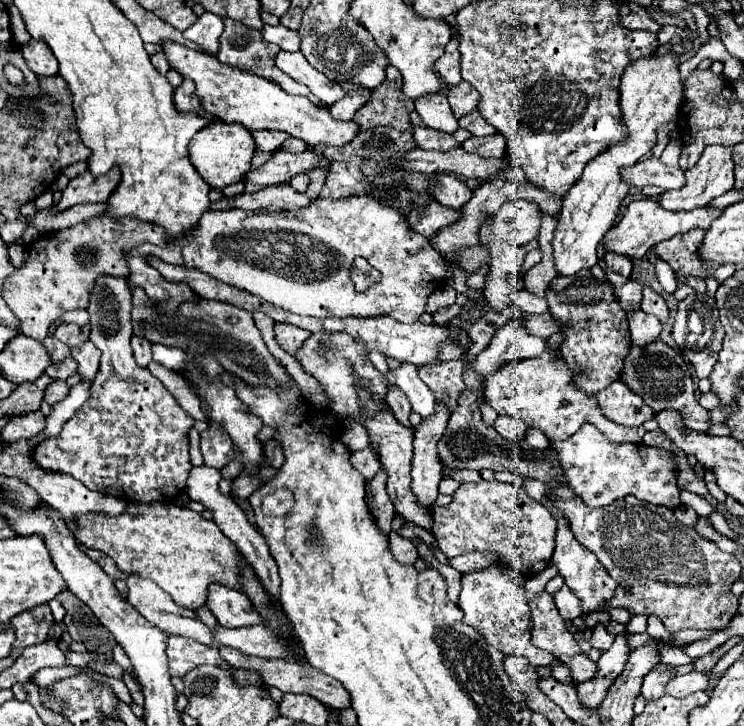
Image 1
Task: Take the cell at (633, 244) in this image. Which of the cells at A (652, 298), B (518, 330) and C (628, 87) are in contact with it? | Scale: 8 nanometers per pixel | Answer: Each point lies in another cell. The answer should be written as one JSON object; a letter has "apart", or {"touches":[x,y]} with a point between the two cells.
{"A":"apart","B":"apart","C":{"touches":[606,232]}}

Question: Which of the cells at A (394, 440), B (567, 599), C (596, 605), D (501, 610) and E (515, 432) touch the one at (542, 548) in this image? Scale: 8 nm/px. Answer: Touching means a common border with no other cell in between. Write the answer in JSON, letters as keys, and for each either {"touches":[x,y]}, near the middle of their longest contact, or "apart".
{"A":{"touches":[432,520]},"B":"apart","C":{"touches":[555,534]},"D":{"touches":[515,568]},"E":"apart"}

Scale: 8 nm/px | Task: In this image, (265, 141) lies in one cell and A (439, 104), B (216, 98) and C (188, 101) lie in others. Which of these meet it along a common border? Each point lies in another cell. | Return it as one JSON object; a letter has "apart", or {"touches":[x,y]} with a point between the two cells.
{"A":"apart","B":{"touches":[272,130]},"C":"apart"}

